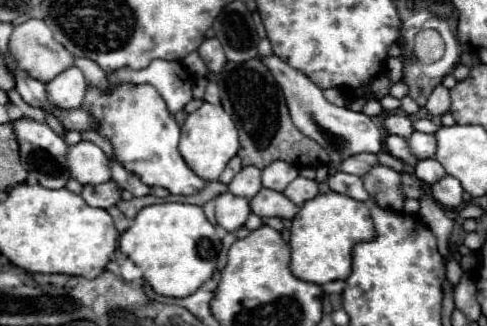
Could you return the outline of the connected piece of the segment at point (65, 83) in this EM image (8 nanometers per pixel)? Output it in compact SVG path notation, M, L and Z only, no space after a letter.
M70 67L52 81L48 81L50 99L62 109L78 109L84 101L86 79L78 67Z

